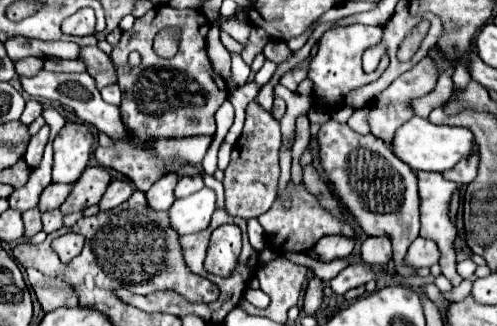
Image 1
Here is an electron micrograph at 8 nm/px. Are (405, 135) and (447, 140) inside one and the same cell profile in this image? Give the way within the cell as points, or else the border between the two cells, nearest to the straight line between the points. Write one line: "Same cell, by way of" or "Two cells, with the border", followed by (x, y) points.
Same cell, by way of (427, 140)

